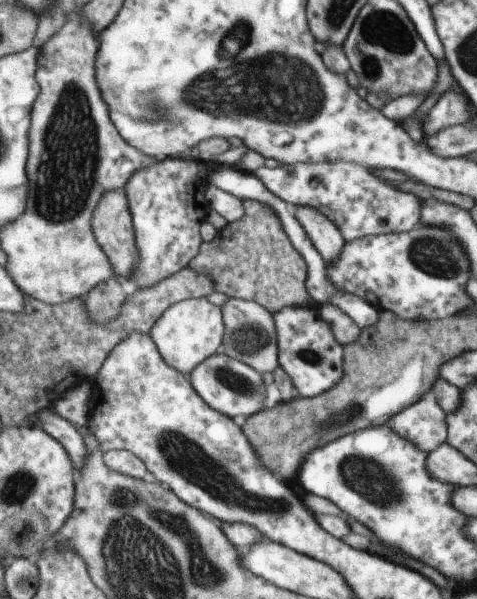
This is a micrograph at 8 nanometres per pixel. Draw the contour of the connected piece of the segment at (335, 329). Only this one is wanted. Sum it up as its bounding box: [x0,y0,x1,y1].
[318,304,359,347]

